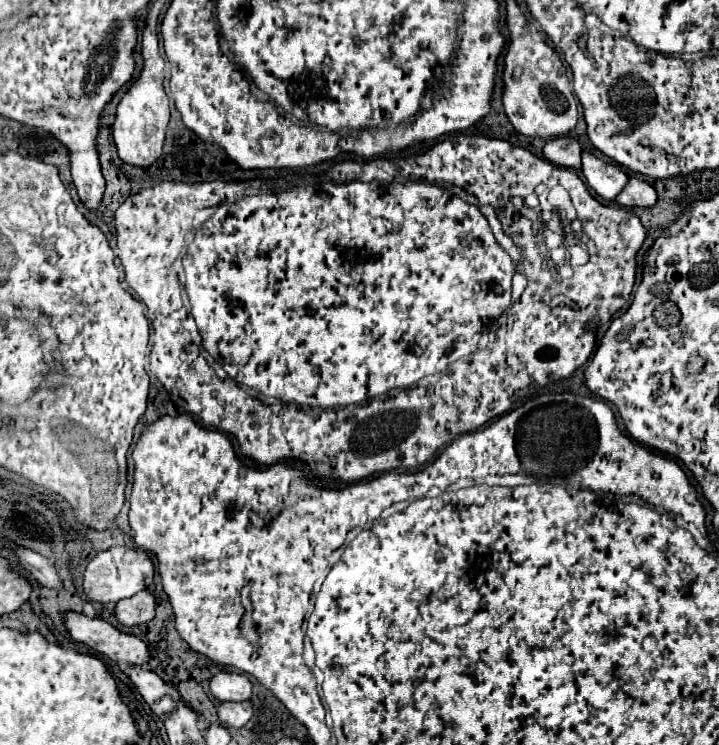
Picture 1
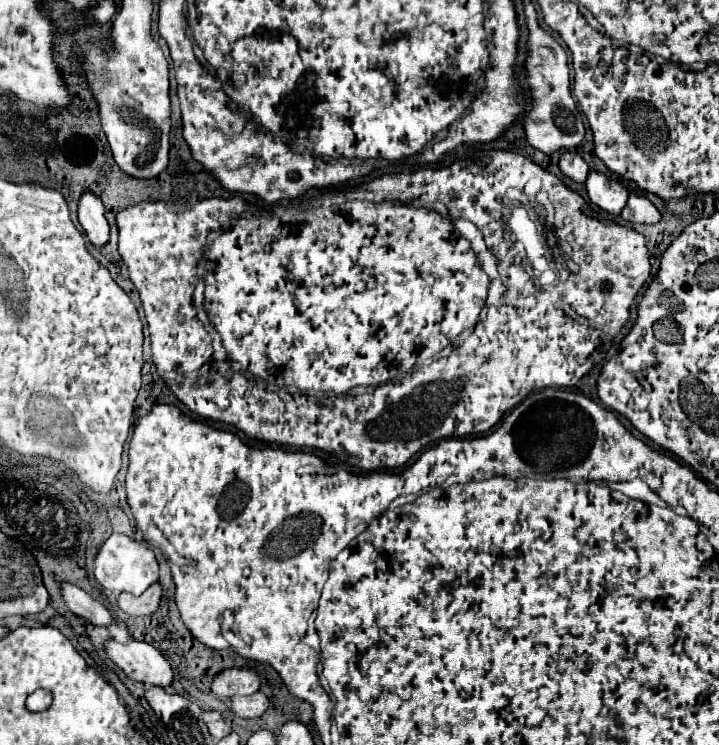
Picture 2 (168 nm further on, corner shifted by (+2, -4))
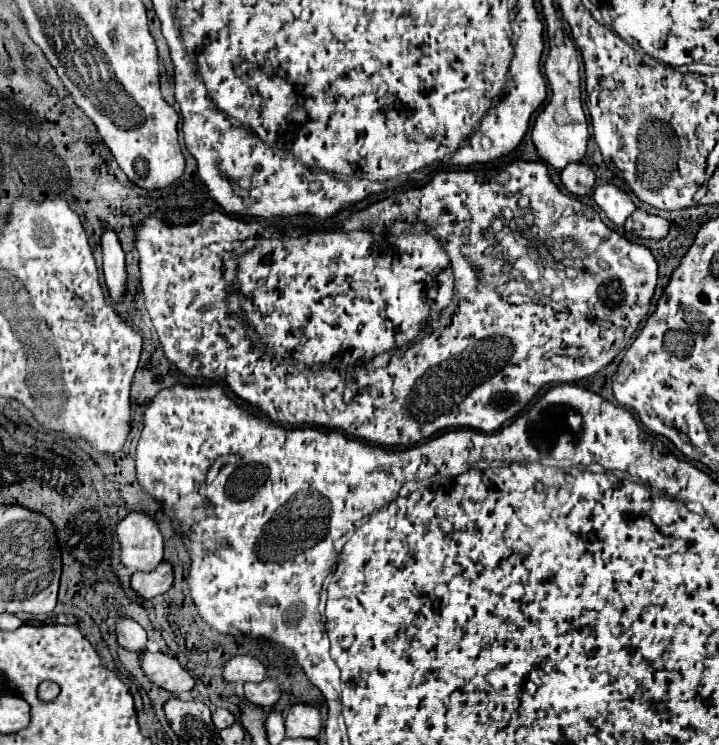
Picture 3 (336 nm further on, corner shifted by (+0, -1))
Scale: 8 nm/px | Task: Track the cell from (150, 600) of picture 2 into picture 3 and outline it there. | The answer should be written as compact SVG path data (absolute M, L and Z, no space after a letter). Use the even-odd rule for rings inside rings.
M161 561L161 565L157 565L149 573L133 573L131 577L131 589L143 601L163 595L171 587L171 583L173 583L173 569L165 561Z

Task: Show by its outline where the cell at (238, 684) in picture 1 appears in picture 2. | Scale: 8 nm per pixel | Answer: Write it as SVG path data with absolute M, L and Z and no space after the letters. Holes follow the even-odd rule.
M227 668L219 672L211 684L211 692L223 700L229 700L237 694L253 694L259 690L259 676L253 670L245 668Z

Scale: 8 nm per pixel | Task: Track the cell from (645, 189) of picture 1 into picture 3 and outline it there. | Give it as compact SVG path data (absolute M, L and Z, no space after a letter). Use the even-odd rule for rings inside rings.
M635 209L625 221L625 231L635 233L639 237L651 237L651 239L661 239L669 231L669 221L659 217L659 215L649 215L643 209Z

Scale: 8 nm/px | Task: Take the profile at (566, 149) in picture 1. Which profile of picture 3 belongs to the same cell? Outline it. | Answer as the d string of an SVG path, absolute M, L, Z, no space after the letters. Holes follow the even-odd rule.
M583 163L567 165L561 171L561 181L573 195L589 195L595 183L595 173L589 165Z

